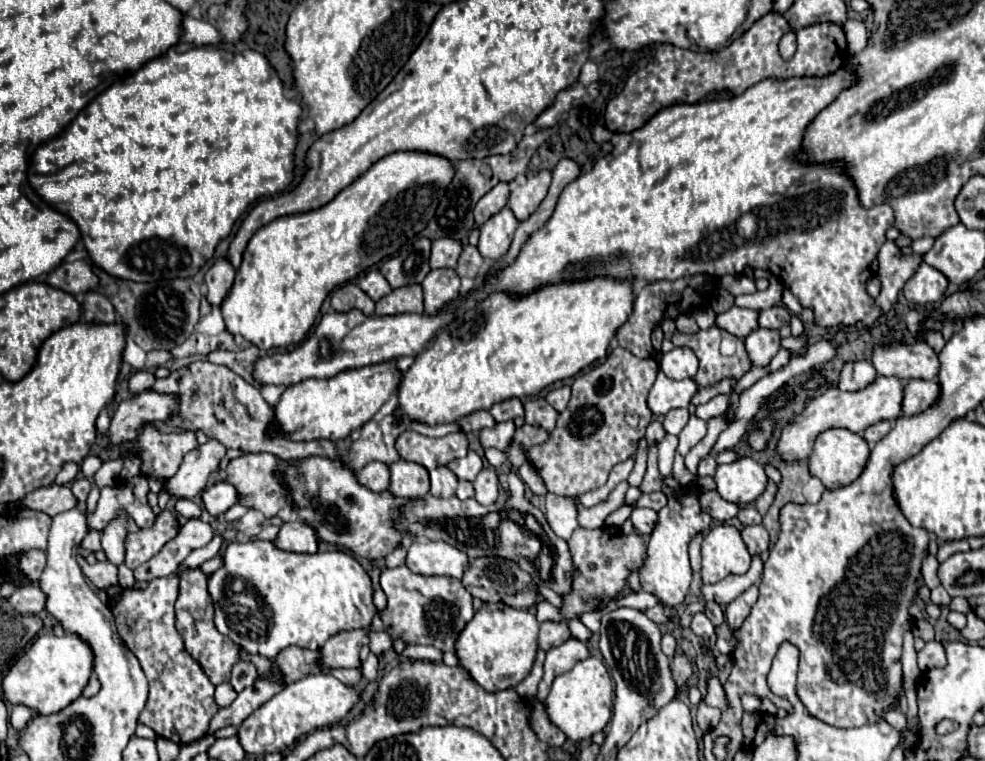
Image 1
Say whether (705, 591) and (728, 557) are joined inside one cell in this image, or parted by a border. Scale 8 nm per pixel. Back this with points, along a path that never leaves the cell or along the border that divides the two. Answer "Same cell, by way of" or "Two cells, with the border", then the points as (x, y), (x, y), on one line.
Two cells, with the border (702, 583), (712, 584), (717, 583), (718, 581), (721, 581), (722, 579), (725, 579), (726, 577), (732, 575), (745, 575), (750, 570), (753, 556)

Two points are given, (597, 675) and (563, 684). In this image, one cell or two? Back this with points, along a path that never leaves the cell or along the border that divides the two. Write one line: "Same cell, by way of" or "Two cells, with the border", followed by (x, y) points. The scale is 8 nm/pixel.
Same cell, by way of (582, 686)

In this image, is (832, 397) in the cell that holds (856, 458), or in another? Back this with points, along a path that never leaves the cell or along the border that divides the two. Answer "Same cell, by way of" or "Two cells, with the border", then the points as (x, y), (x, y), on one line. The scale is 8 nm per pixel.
Two cells, with the border (807, 459), (813, 451), (818, 435), (828, 429), (844, 428), (849, 429), (852, 433), (863, 436)

